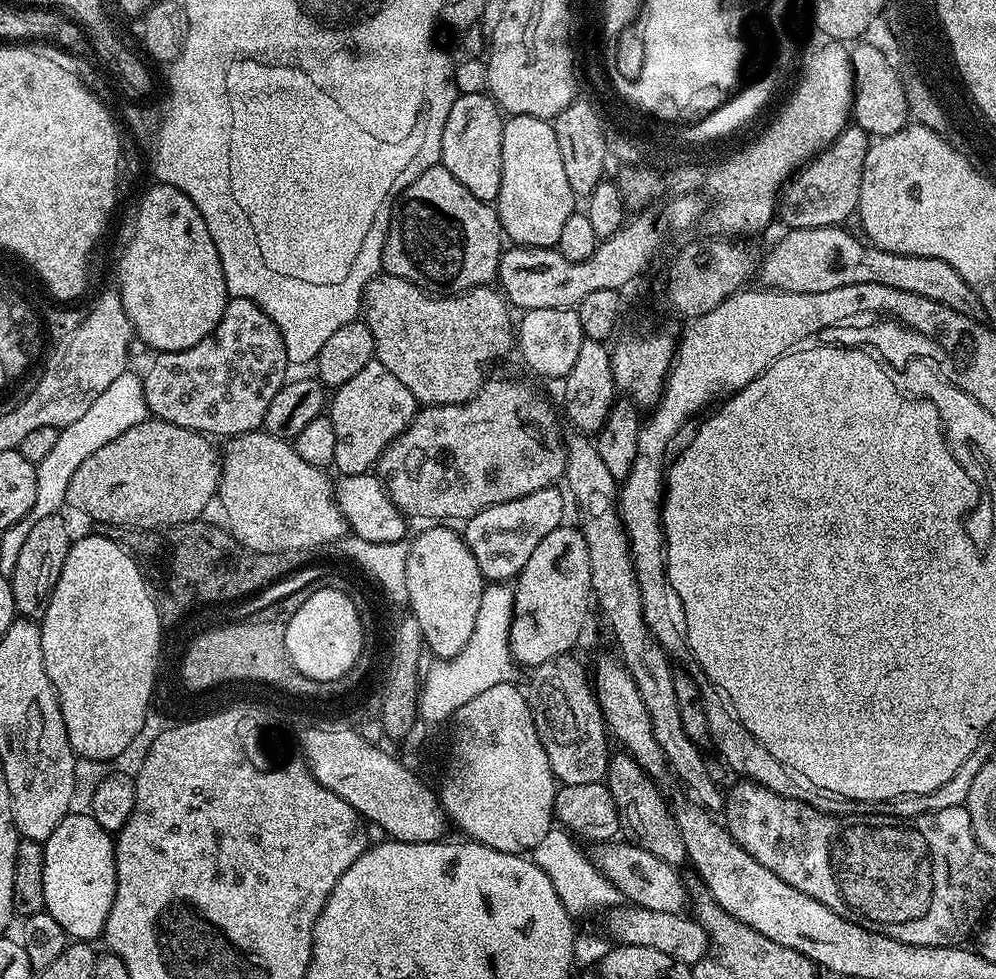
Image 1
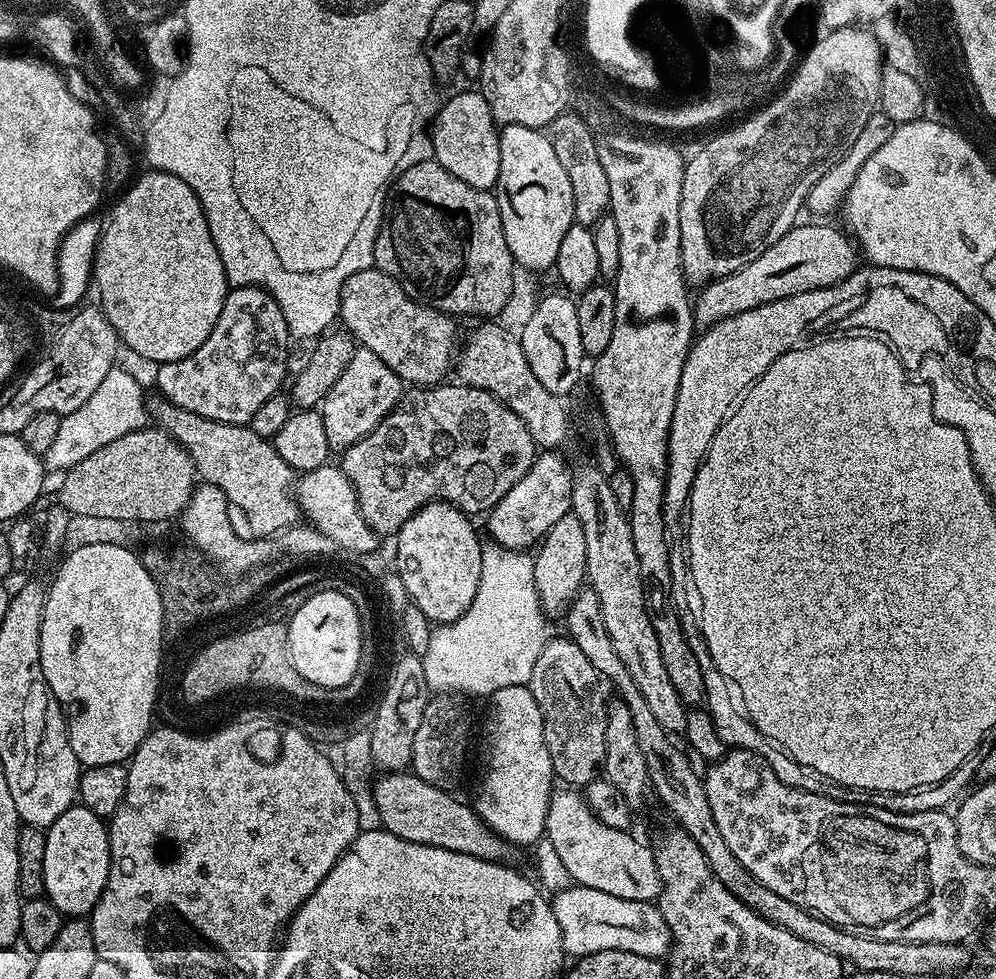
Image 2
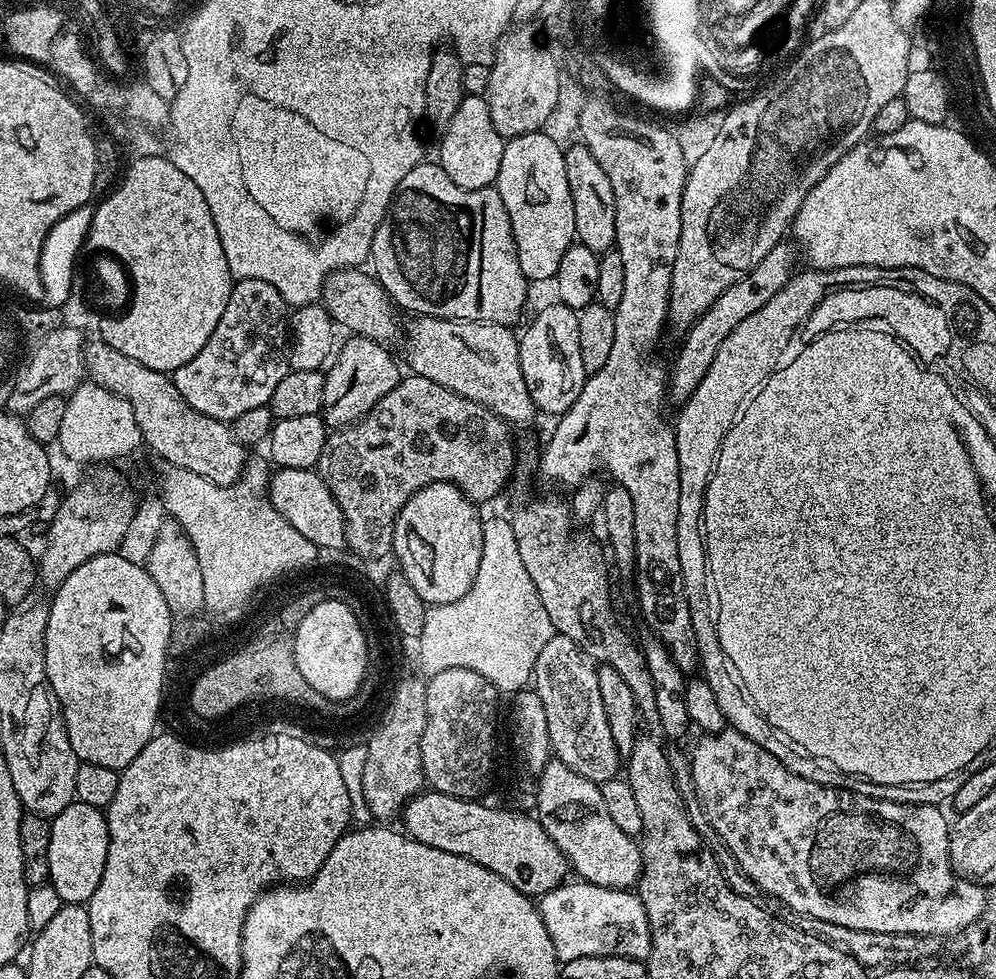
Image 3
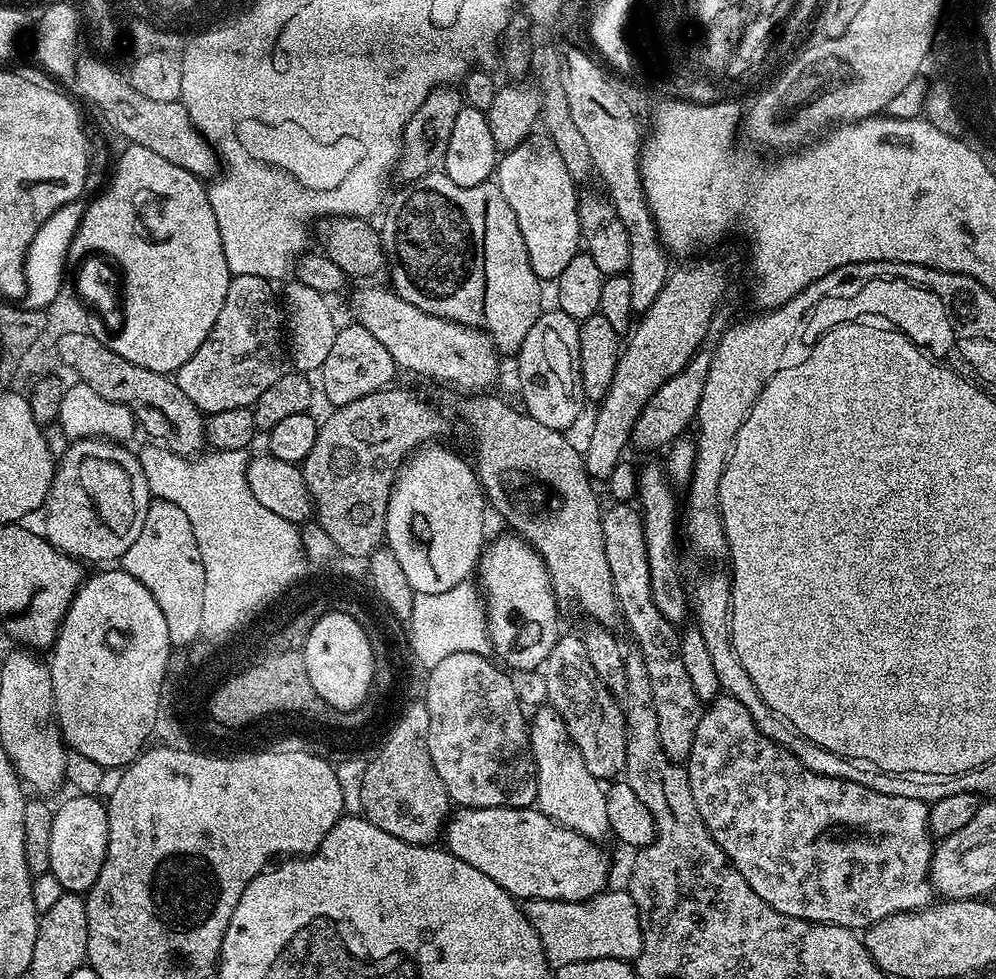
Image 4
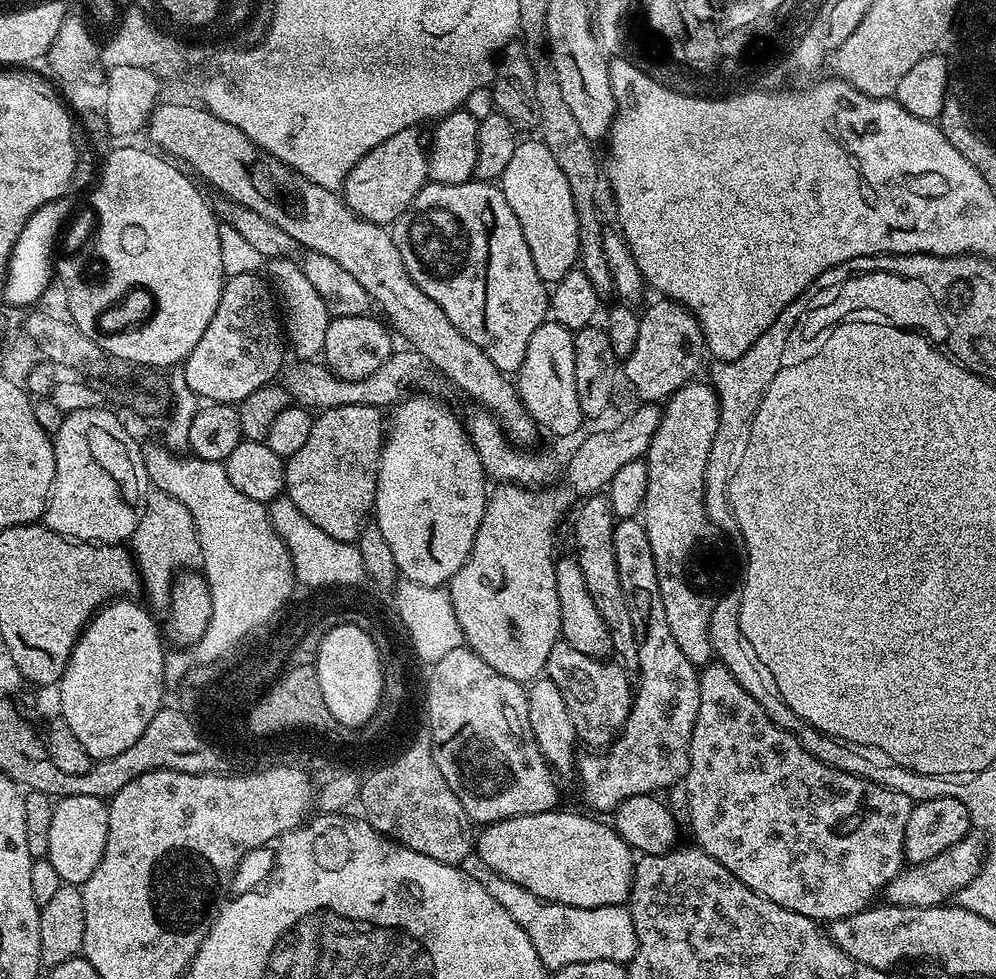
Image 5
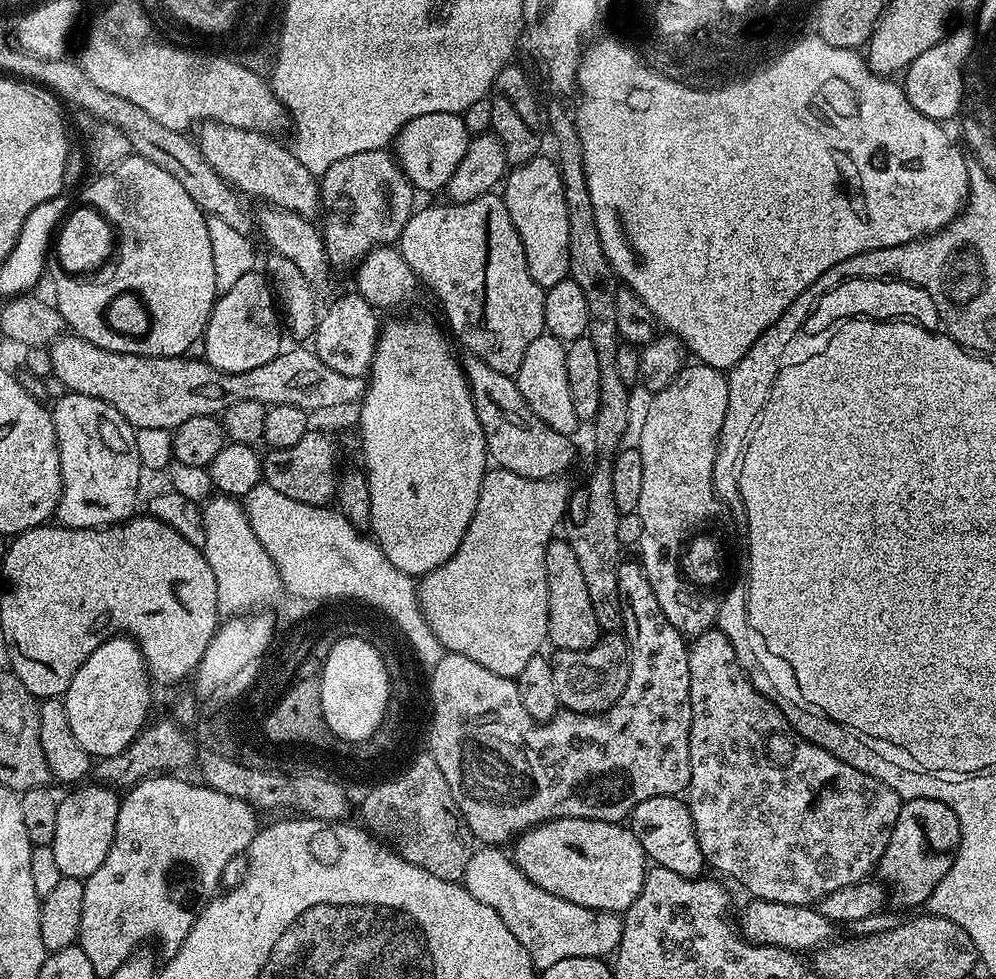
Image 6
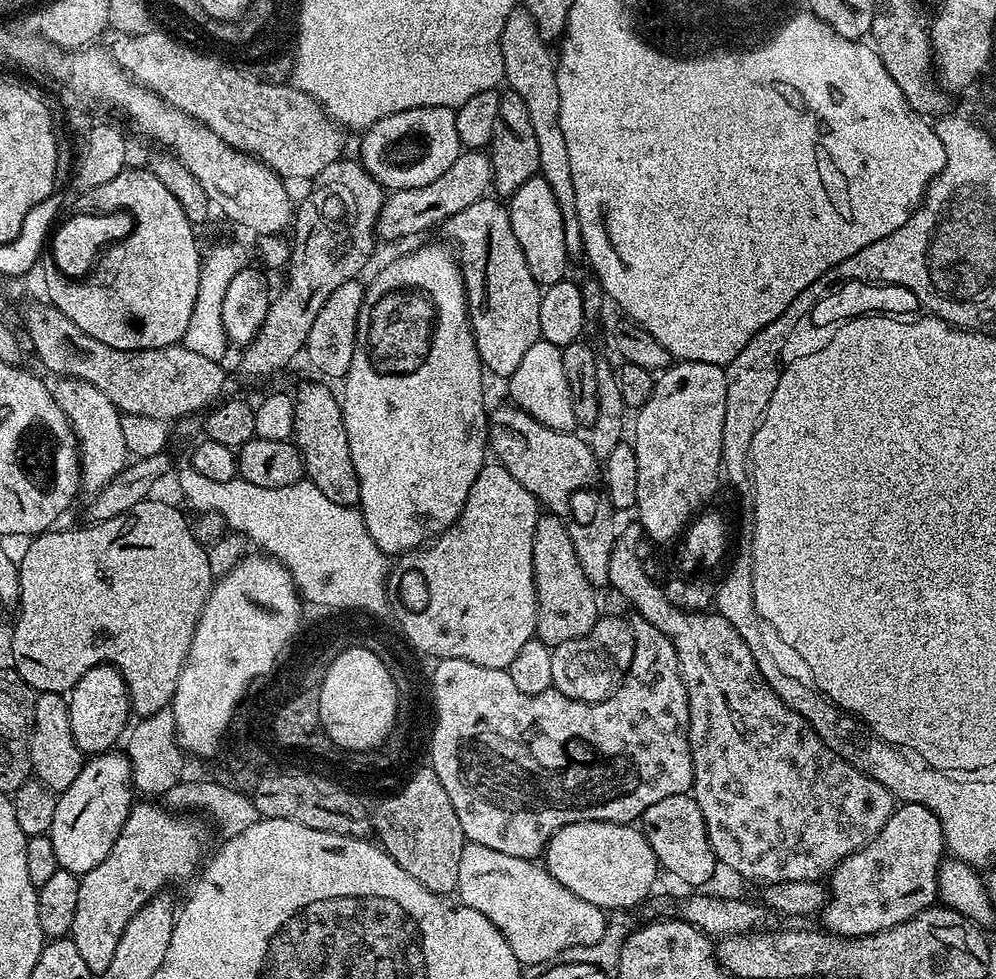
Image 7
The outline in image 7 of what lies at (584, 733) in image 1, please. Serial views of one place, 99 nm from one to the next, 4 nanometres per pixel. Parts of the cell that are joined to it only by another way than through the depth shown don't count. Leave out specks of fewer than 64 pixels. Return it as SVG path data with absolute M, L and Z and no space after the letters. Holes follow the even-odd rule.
M601 615L596 625L586 634L582 634L582 638L574 638L552 648L552 687L566 694L566 698L574 698L587 704L605 700L623 682L634 658L635 645L636 634L627 619Z

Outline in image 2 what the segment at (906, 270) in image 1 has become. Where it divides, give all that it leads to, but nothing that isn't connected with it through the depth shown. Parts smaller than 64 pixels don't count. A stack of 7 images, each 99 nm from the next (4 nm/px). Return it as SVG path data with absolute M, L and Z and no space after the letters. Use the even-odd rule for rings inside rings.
M828 222L804 223L797 223L795 228L782 234L766 254L758 254L758 258L742 266L742 270L703 285L699 289L700 297L694 300L695 327L703 330L728 316L766 306L766 302L819 288L833 288L835 284L850 279L857 271L857 245L843 231L840 233L838 229L831 228Z

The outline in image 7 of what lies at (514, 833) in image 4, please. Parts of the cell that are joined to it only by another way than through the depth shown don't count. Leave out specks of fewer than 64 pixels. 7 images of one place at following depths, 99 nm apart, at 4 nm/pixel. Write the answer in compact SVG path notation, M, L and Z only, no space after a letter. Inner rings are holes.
M605 820L574 822L559 828L542 853L542 864L558 883L570 890L570 894L578 894L578 898L605 910L632 908L635 904L642 903L656 880L656 872L658 873L654 850L650 850L650 842L646 842L639 827Z

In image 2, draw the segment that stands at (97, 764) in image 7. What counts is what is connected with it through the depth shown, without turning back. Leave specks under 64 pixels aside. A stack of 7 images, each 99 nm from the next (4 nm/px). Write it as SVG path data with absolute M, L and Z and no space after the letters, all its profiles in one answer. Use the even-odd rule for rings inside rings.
M83 806L67 808L57 820L49 826L45 833L46 838L46 886L44 896L55 906L61 914L68 918L84 918L91 913L110 874L110 842L108 841L108 824L94 810L86 810Z

